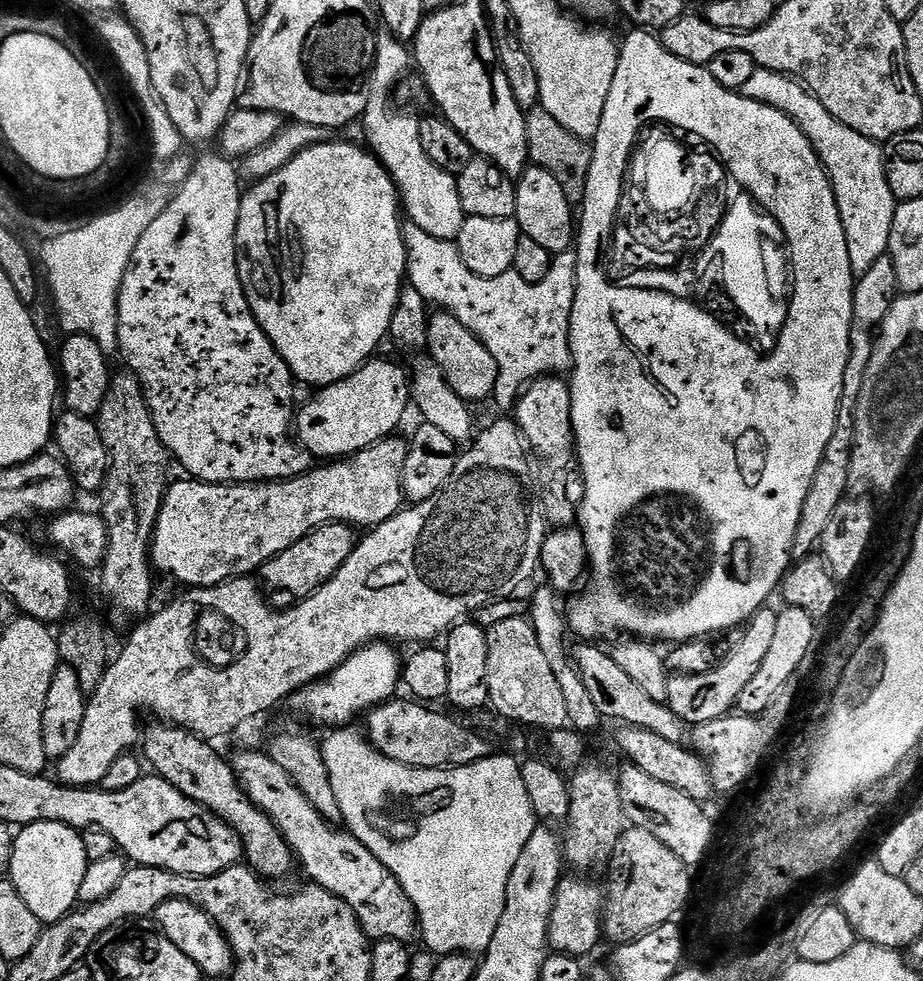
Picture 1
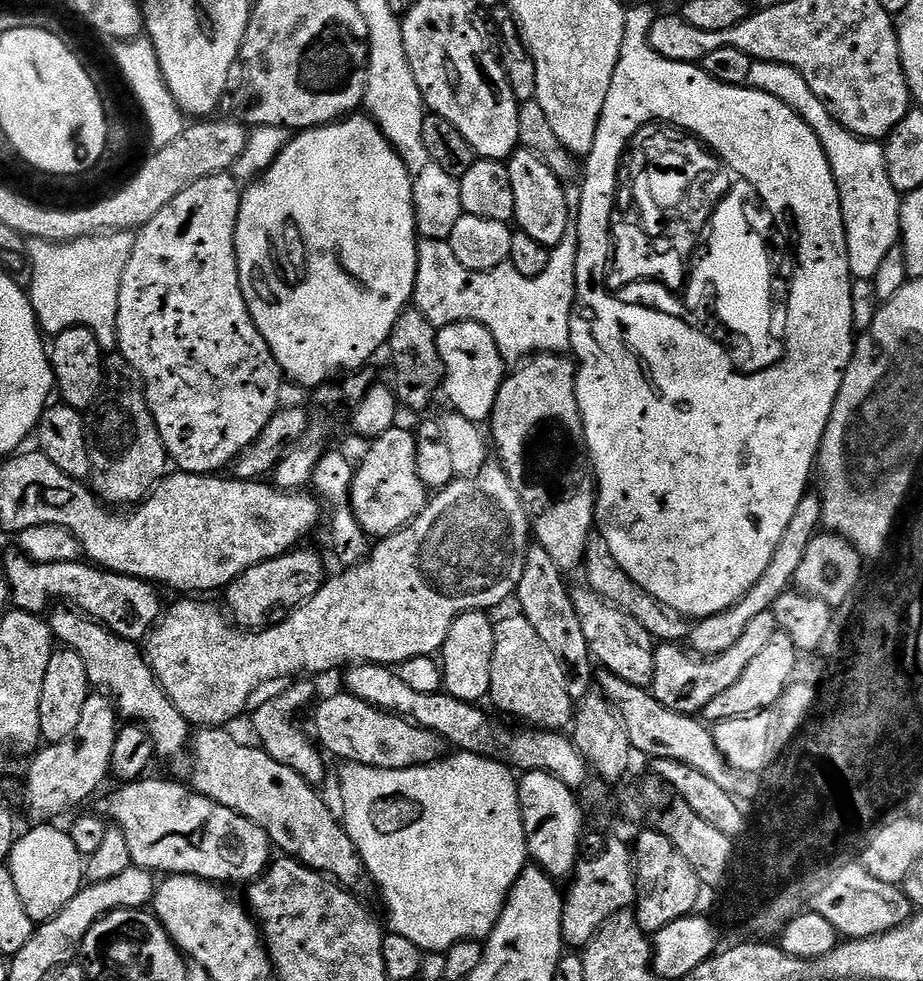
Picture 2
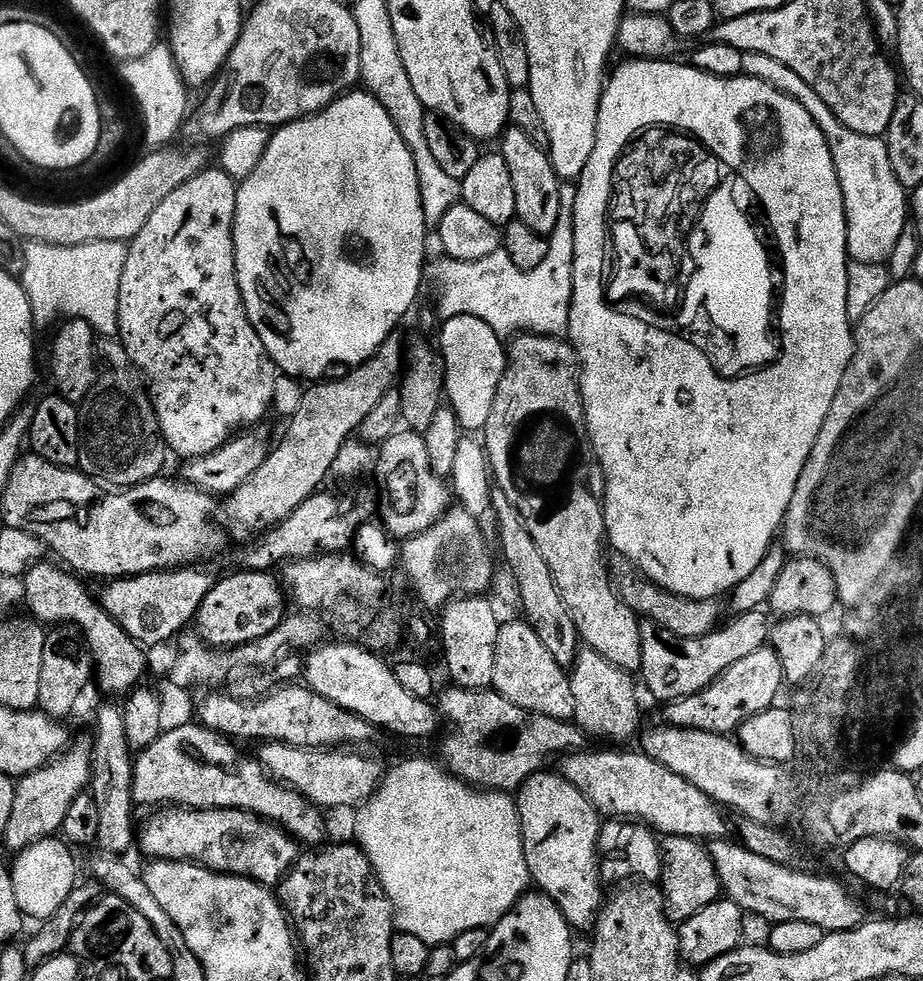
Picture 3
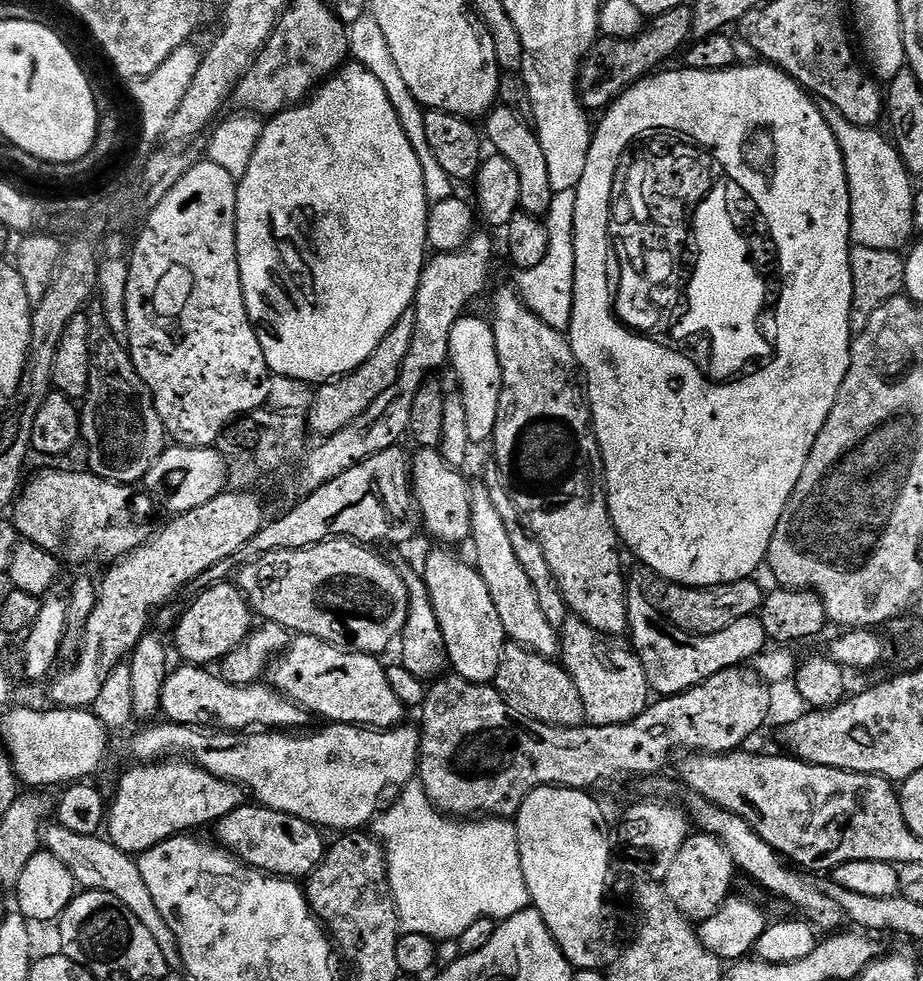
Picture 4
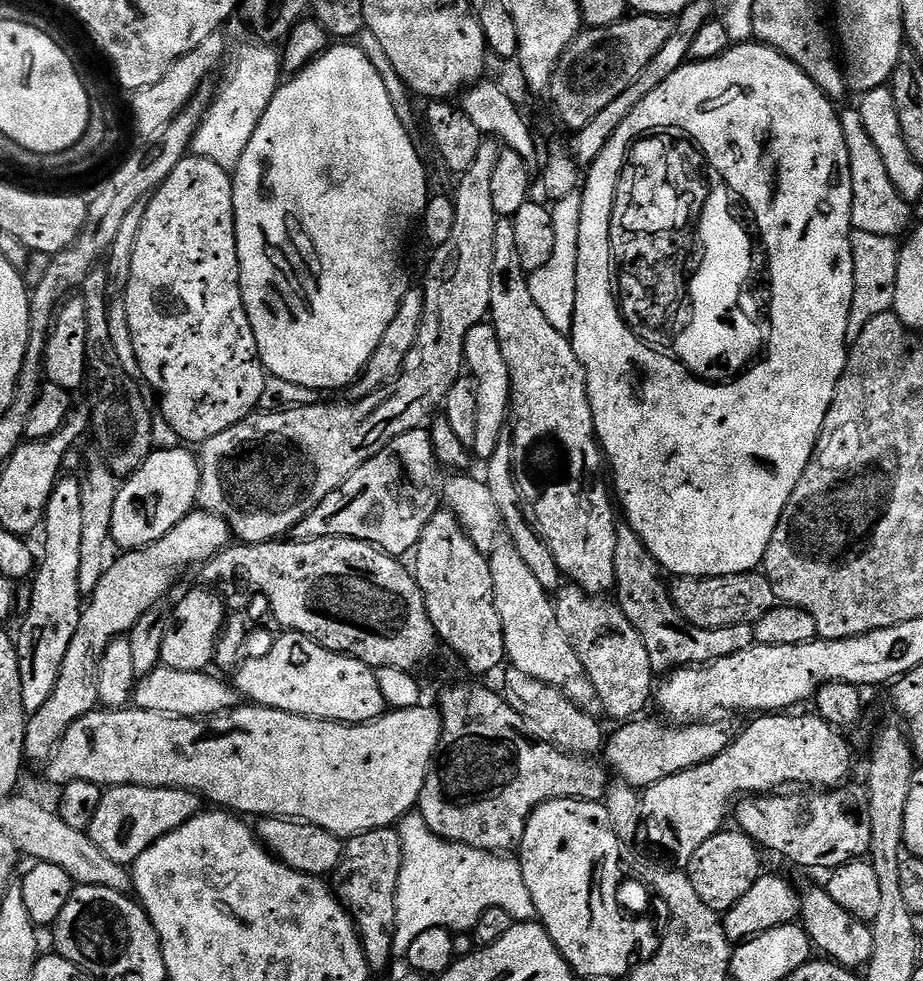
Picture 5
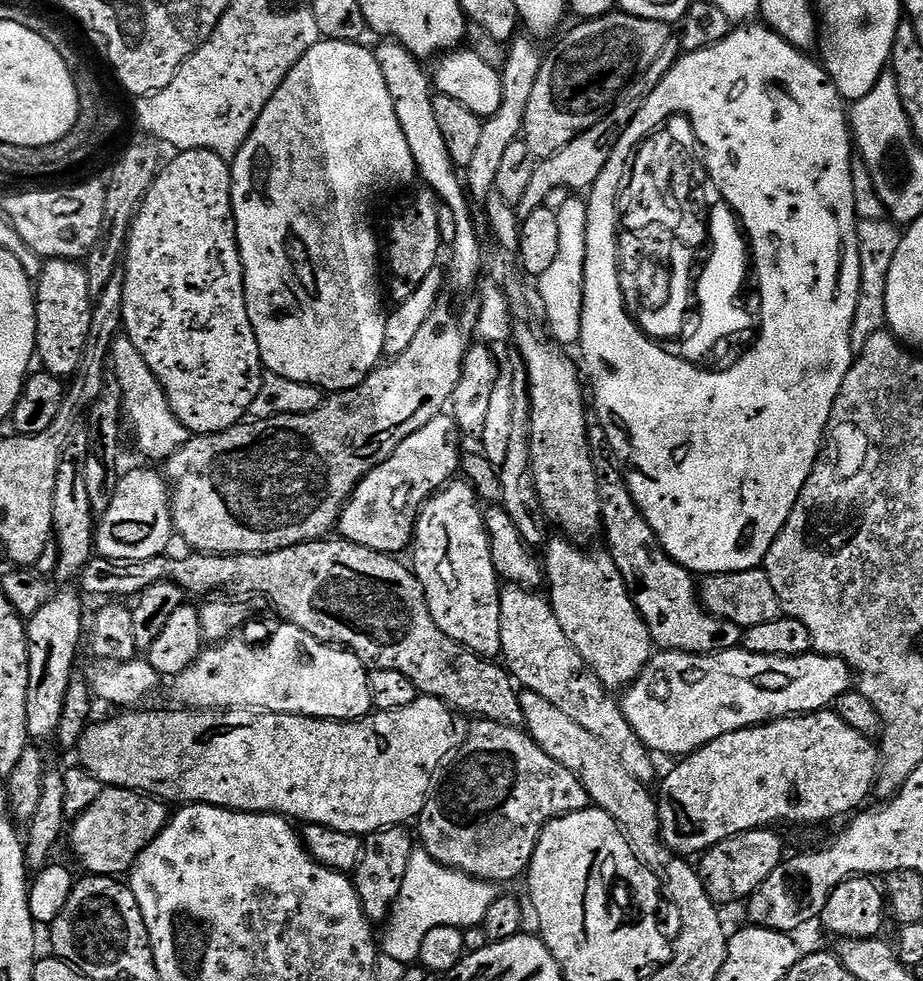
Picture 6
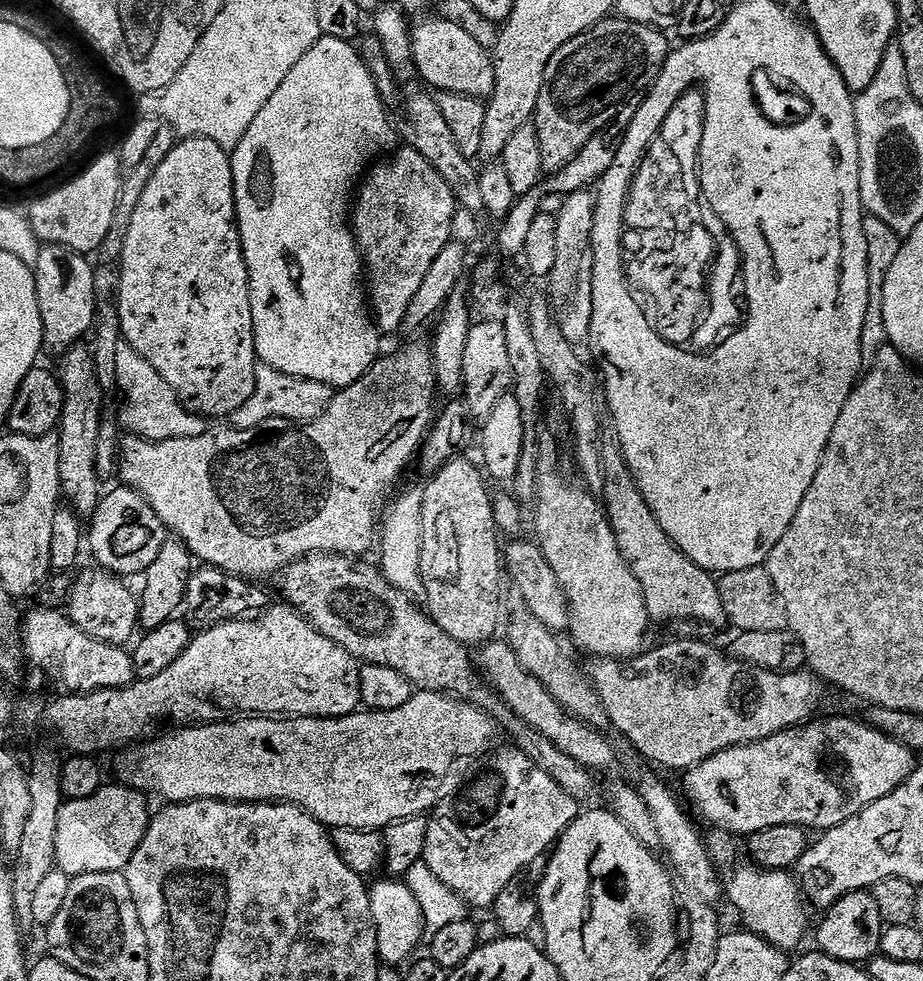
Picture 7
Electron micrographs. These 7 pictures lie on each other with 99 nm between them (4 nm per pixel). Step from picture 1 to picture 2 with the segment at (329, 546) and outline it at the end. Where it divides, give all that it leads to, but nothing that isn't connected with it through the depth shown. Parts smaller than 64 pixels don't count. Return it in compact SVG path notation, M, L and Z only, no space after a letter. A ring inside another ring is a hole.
M304 547L289 550L283 556L275 556L273 560L267 560L258 566L250 566L250 570L246 570L228 585L226 595L228 595L229 609L227 608L227 611L230 616L232 611L231 619L241 629L267 628L277 619L276 611L279 608L295 610L310 598L314 598L314 594L318 594L326 579L324 560L318 553Z

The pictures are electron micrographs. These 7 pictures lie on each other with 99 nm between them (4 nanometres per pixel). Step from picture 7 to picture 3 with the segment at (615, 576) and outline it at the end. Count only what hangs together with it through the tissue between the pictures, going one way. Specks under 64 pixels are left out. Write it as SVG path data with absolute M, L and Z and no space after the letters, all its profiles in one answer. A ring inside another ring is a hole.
M586 646L576 656L569 680L575 704L573 721L587 737L608 738L612 742L626 742L633 738L640 726L640 708L631 673L622 671Z

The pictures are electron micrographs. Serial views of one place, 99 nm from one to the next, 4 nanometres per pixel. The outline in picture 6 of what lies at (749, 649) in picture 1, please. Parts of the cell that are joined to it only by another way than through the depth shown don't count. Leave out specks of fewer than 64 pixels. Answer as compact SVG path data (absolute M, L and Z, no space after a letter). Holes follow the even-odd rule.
M599 430L589 431L588 441L594 462L594 478L598 478L598 502L602 506L602 540L608 543L605 544L607 551L612 553L618 574L622 574L629 598L649 627L653 645L666 652L690 654L710 654L741 647L741 628L704 611L698 603L698 584L693 573L682 571L680 565L664 553L654 530L650 530L650 522L642 518L642 510L638 510L626 486L624 473L608 447L606 434Z

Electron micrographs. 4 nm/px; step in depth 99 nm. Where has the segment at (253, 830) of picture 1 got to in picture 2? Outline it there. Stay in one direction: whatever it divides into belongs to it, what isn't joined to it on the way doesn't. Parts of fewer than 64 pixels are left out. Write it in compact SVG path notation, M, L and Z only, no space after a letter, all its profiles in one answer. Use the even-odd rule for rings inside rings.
M68 606L53 607L47 622L52 627L53 637L65 649L76 651L79 658L82 658L91 687L107 694L125 721L135 722L148 732L155 744L155 755L160 760L172 760L189 751L188 719L176 709L174 702L170 702L156 677L153 665L144 661L145 653L140 653L133 641L116 636L96 619Z

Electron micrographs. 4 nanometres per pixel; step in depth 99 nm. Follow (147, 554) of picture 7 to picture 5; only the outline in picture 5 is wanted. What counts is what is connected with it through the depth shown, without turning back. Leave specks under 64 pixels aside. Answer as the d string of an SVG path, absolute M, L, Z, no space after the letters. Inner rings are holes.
M183 447L152 451L141 468L119 485L111 535L111 543L116 548L150 547L197 507L200 499L200 462L195 451Z

